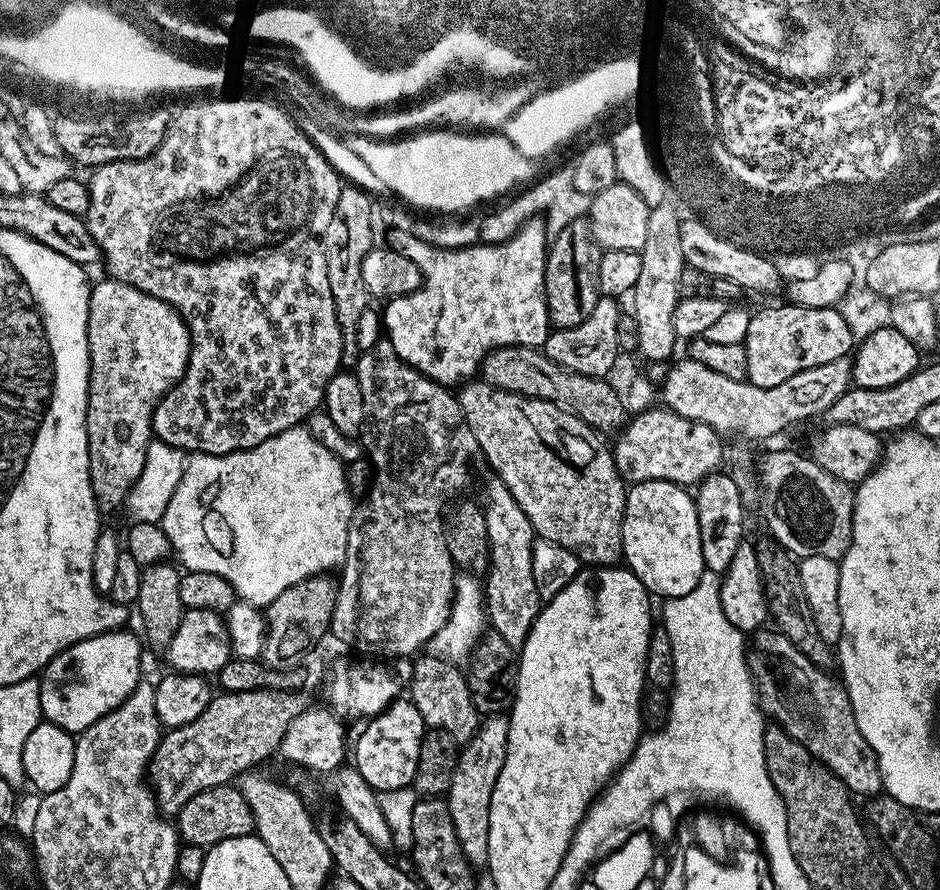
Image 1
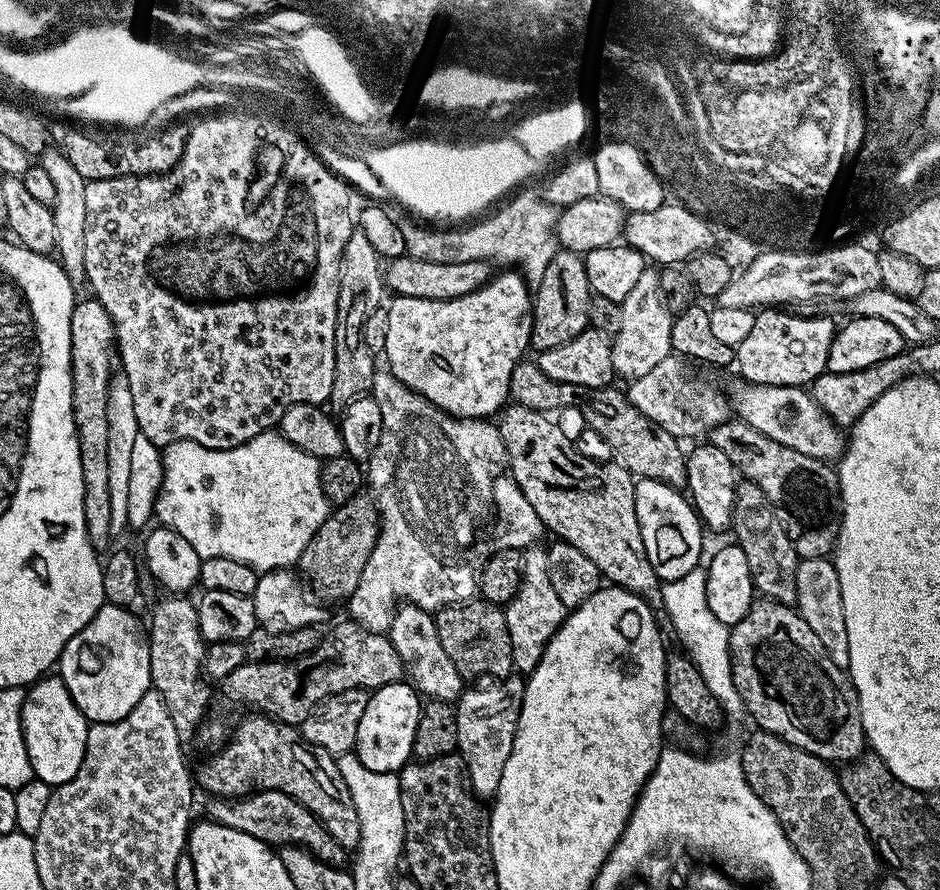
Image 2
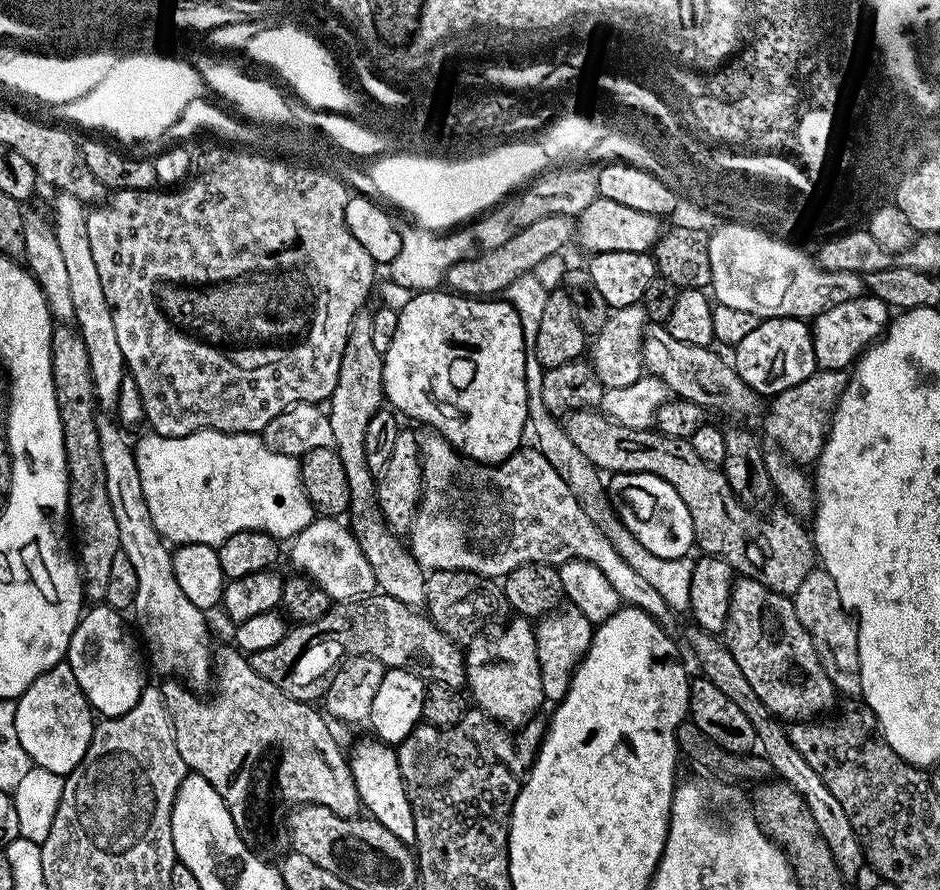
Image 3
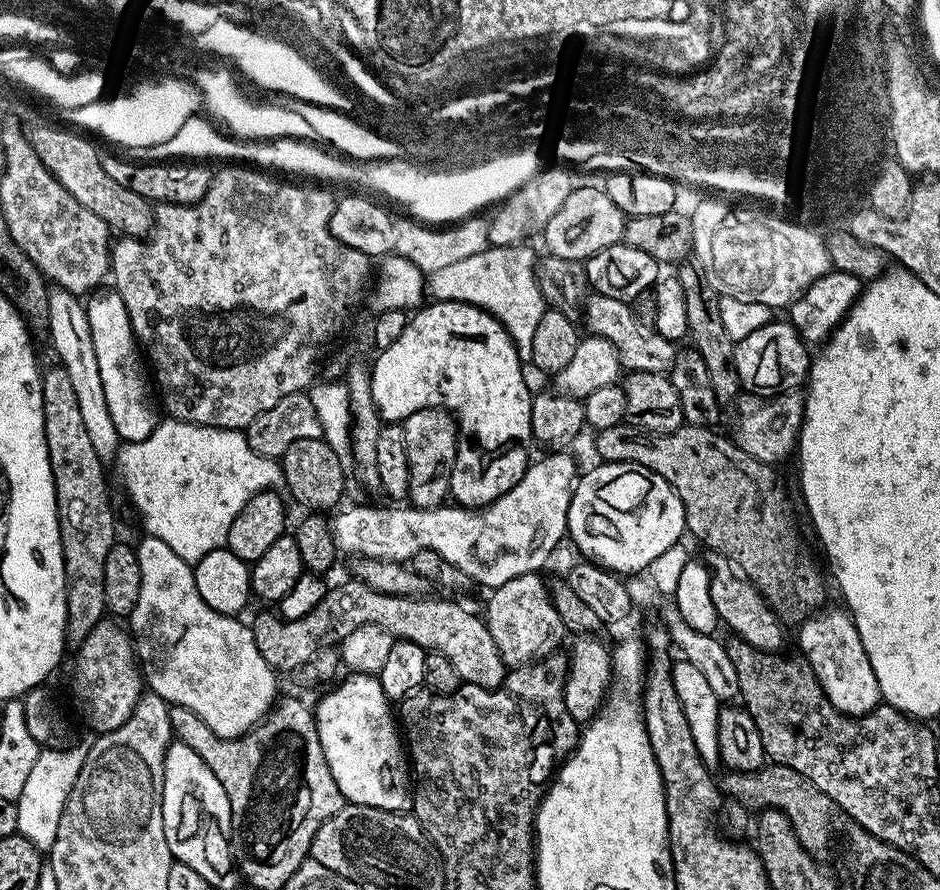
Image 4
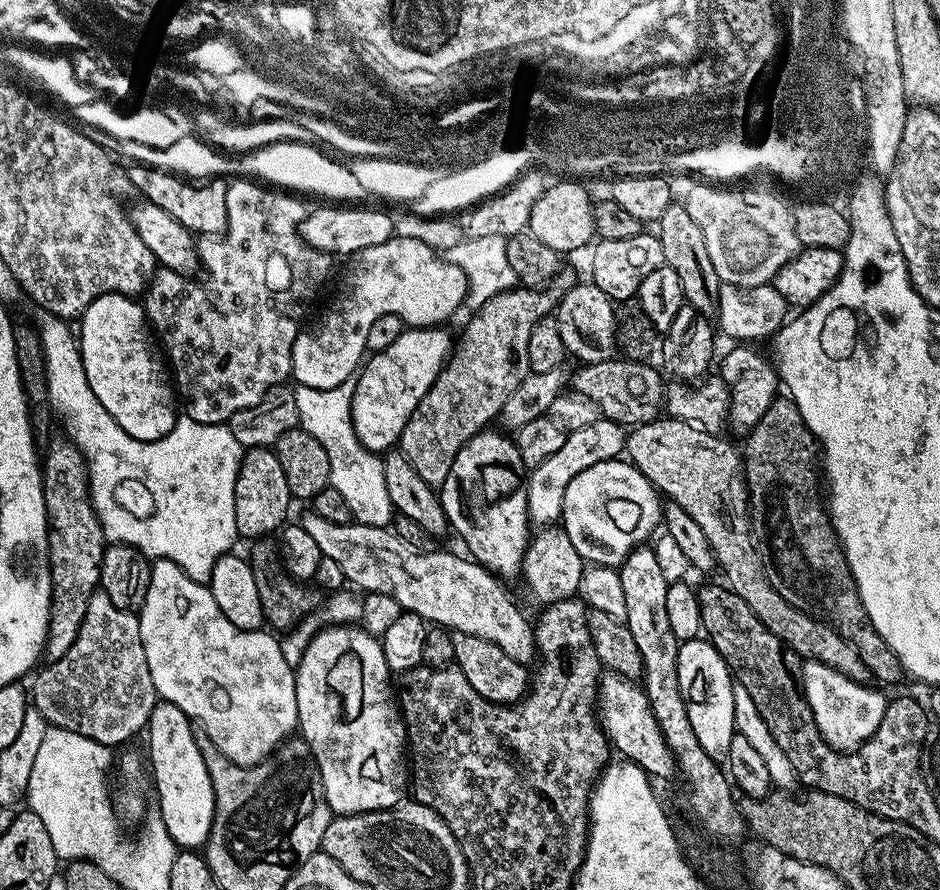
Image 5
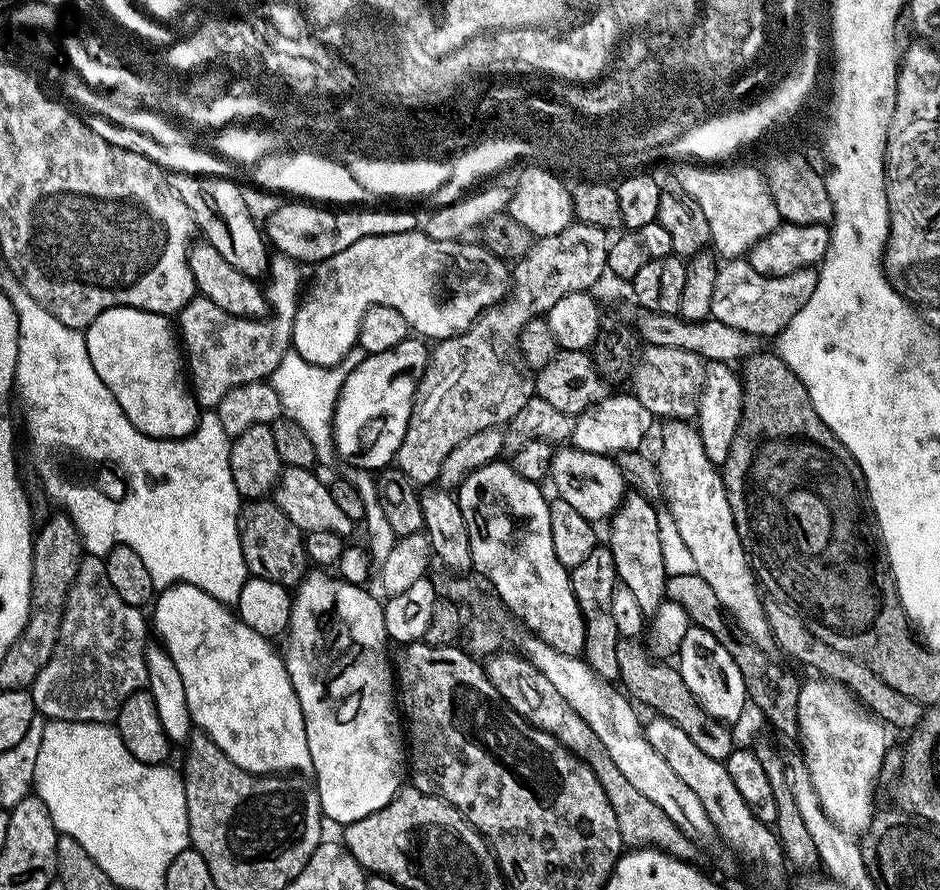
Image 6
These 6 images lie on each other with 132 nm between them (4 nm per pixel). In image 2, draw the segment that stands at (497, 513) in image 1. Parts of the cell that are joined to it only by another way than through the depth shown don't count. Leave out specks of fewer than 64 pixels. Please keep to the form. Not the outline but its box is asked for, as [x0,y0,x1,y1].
[503,546,565,673]

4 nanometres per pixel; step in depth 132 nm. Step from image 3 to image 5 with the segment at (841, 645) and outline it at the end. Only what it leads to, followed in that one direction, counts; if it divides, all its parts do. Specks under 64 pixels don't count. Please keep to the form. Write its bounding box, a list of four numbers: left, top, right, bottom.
[802,660,886,750]

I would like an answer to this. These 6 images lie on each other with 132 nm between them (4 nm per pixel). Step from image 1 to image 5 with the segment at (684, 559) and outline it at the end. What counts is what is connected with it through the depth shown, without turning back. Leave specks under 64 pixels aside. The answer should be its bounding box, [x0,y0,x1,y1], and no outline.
[562,459,661,569]

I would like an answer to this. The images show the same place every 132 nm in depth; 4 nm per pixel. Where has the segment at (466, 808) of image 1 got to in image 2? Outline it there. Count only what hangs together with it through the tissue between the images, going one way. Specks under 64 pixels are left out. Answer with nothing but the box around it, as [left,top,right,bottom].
[456,680,519,800]

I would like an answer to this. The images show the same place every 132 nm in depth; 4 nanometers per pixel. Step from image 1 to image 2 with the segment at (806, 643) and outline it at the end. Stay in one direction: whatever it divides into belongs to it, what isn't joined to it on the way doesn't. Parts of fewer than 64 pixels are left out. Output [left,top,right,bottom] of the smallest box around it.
[730,479,801,605]

